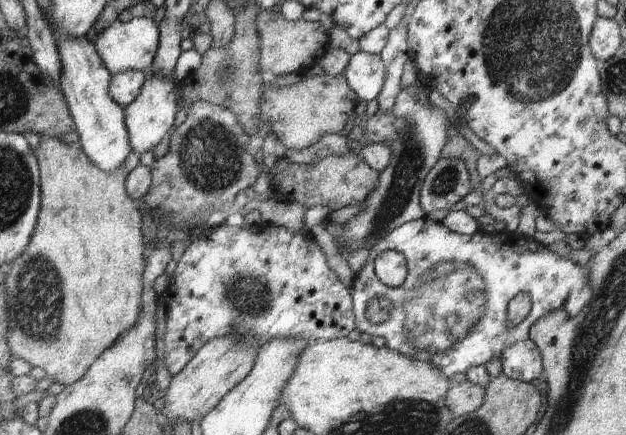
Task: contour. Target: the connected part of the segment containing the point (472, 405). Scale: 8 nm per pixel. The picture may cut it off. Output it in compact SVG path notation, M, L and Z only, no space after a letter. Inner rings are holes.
M467 379L447 390L446 404L456 418L479 409L483 405L485 394L484 387L475 385Z

